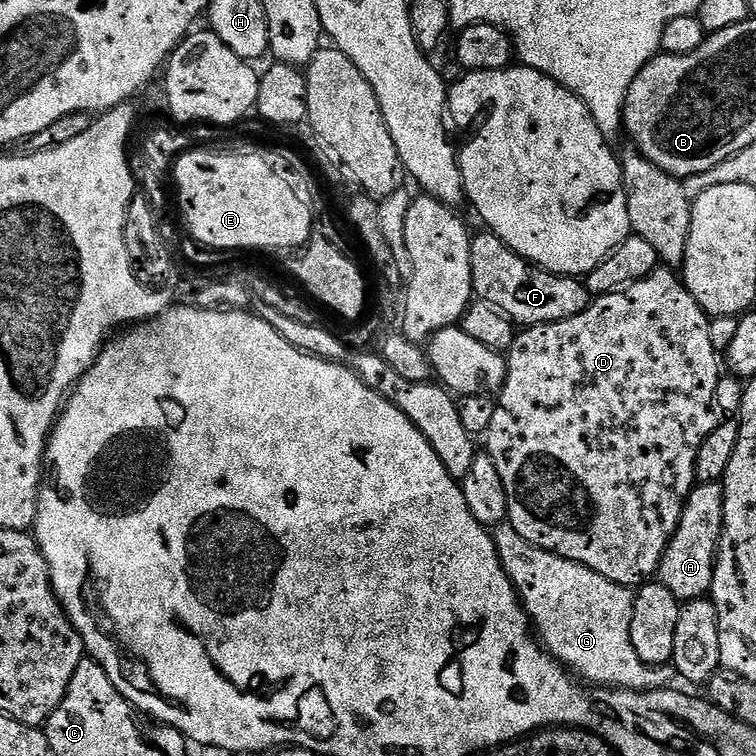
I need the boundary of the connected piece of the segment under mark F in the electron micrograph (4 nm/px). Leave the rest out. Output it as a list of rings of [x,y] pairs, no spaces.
[[[484,230],[481,231],[481,236],[478,234],[472,236],[472,245],[470,246],[470,266],[472,267],[472,291],[477,297],[486,302],[494,302],[494,306],[498,306],[498,310],[502,310],[511,318],[517,325],[531,326],[533,324],[549,324],[550,322],[562,322],[566,318],[574,318],[574,314],[582,314],[582,310],[586,310],[590,303],[590,293],[588,285],[583,279],[574,276],[556,276],[553,272],[548,272],[544,268],[537,268],[535,264],[529,264],[528,261],[523,260],[517,252],[507,248],[502,241],[500,241],[494,233]]]

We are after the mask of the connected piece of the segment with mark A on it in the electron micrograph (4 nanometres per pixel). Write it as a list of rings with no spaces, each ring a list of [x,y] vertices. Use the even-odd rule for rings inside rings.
[[[697,483],[688,495],[684,513],[672,541],[660,560],[658,582],[674,594],[681,602],[702,599],[712,591],[716,551],[720,548],[720,535],[724,529],[724,486],[719,484]]]

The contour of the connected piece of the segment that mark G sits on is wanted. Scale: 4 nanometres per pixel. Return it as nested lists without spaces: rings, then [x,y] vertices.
[[[511,523],[499,525],[495,529],[494,539],[502,566],[512,579],[520,601],[524,603],[524,609],[528,612],[528,618],[532,621],[541,645],[581,681],[592,686],[623,686],[636,692],[667,688],[673,683],[674,672],[671,667],[662,664],[644,665],[642,658],[638,658],[638,650],[634,650],[634,642],[630,642],[630,622],[636,605],[636,597],[631,587],[615,584],[613,580],[602,578],[602,574],[578,562],[555,556],[552,552],[526,542],[526,538],[522,538],[522,534],[518,534],[518,530],[514,530]]]

